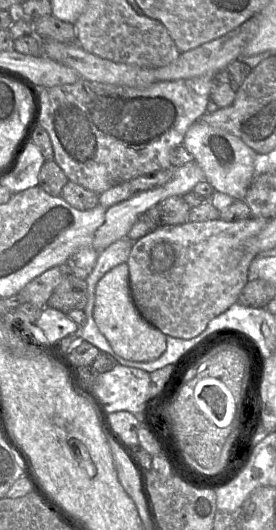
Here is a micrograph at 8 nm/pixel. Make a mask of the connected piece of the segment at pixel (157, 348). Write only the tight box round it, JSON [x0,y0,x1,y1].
[93,263,167,362]

